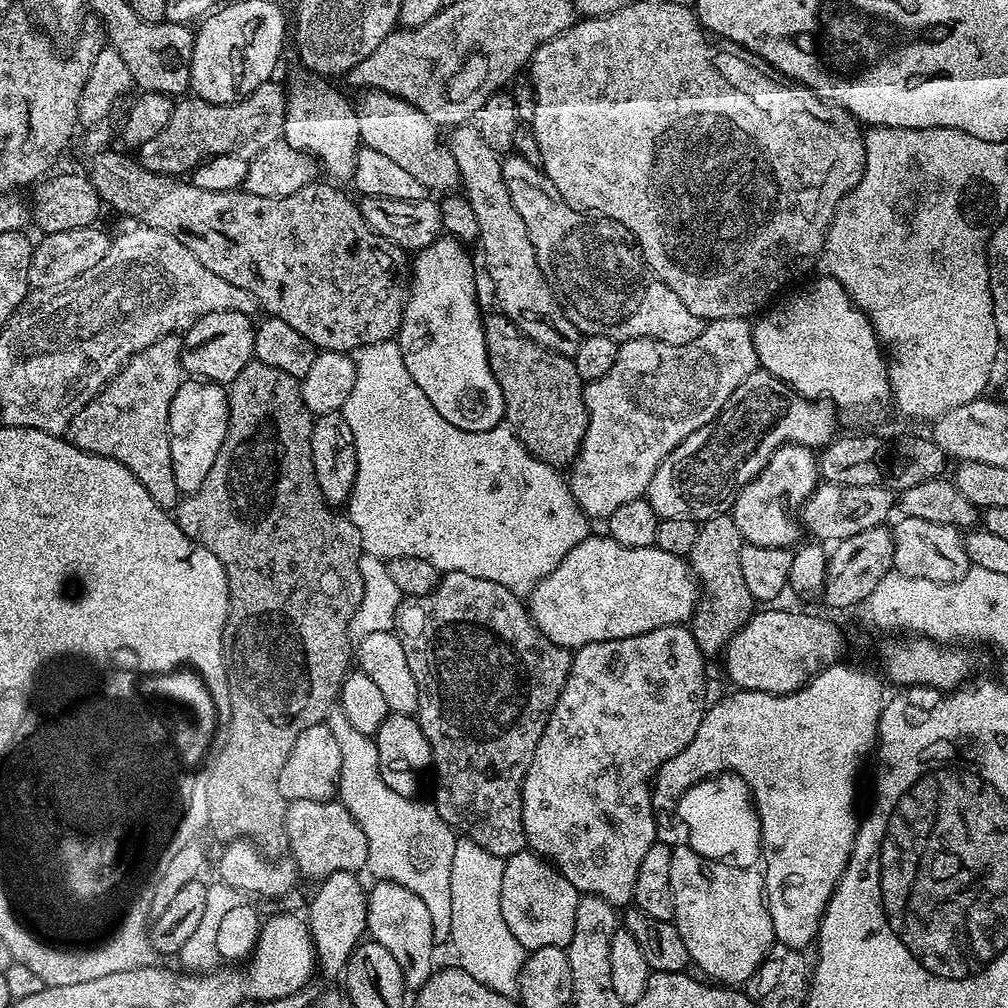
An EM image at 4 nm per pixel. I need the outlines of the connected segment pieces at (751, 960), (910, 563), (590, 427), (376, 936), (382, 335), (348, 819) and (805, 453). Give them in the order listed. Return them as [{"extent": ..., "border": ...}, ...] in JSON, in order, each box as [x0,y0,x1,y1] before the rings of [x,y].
[{"extent":[672,871,776,986],"border":[[[737,871],[732,872],[730,888],[738,890],[706,890],[704,896],[696,894],[700,890],[678,890],[678,896],[674,896],[672,920],[678,934],[682,934],[682,942],[686,942],[689,961],[697,964],[709,981],[720,986],[747,985],[776,938],[764,894],[763,871],[736,878]]]},{"extent":[891,515,970,584],"border":[[[901,515],[896,528],[891,529],[894,542],[892,566],[895,571],[910,578],[930,578],[930,582],[949,584],[962,578],[970,567],[964,549],[964,536],[961,529],[942,526],[938,522],[922,522],[922,518]]]},{"extent":[566,316,757,518],"border":[[[743,316],[709,320],[705,323],[702,334],[698,334],[698,338],[694,338],[694,342],[686,342],[682,346],[664,344],[660,340],[649,340],[647,338],[623,341],[618,350],[618,362],[614,362],[614,367],[606,374],[602,374],[602,378],[587,381],[584,386],[584,405],[588,411],[588,425],[586,426],[584,440],[578,446],[576,459],[572,461],[570,467],[567,469],[566,479],[568,488],[572,492],[572,497],[578,502],[578,506],[584,511],[585,516],[589,518],[595,518],[595,516],[607,518],[610,514],[614,514],[614,510],[618,510],[618,506],[622,506],[622,502],[634,502],[635,500],[641,499],[647,493],[648,487],[650,486],[650,478],[654,478],[654,474],[658,470],[660,463],[682,441],[690,438],[690,434],[694,434],[694,430],[698,430],[702,426],[706,426],[706,422],[714,420],[716,415],[722,410],[724,403],[730,398],[730,394],[734,394],[734,390],[738,390],[738,386],[742,386],[742,382],[746,382],[748,375],[757,371],[757,368],[754,338],[752,337],[752,324]]]},{"extent":[367,880,432,990],"border":[[[376,880],[373,888],[367,889],[367,935],[376,943],[386,946],[390,954],[402,969],[405,989],[415,990],[432,977],[432,927],[430,926],[430,913],[422,903],[422,898],[414,894],[414,890],[406,890],[406,886],[398,886],[398,882],[389,880]]]},{"extent":[86,150,410,354],"border":[[[108,150],[97,151],[100,153],[89,162],[86,175],[89,182],[94,186],[96,193],[99,194],[101,201],[107,207],[109,204],[114,211],[129,216],[132,222],[137,225],[146,228],[157,228],[166,234],[174,234],[174,238],[178,238],[178,242],[182,242],[182,246],[186,246],[186,250],[190,250],[194,254],[194,258],[198,258],[198,262],[202,262],[202,266],[206,266],[206,270],[214,270],[214,274],[218,274],[218,278],[226,278],[226,282],[246,290],[246,294],[250,294],[256,299],[256,303],[261,309],[265,308],[265,313],[268,316],[277,316],[282,318],[282,322],[294,326],[294,330],[298,330],[298,334],[302,334],[302,338],[309,340],[317,350],[352,354],[355,353],[357,348],[380,344],[383,340],[393,339],[399,333],[400,323],[404,317],[404,302],[408,299],[410,287],[409,253],[399,248],[394,242],[382,238],[382,234],[374,231],[362,218],[359,203],[355,199],[351,200],[346,193],[339,192],[336,189],[339,187],[335,183],[323,182],[324,184],[320,184],[321,182],[313,182],[302,186],[302,190],[294,190],[294,194],[286,194],[286,198],[266,198],[243,190],[235,192],[198,190],[198,186],[194,186],[187,179],[175,176],[160,176],[157,172],[146,170],[133,157],[131,160],[130,157],[123,156],[123,154],[128,155],[123,151],[120,151],[121,153],[104,151]]]},{"extent":[284,799,367,881],"border":[[[339,799],[291,801],[286,807],[284,829],[288,839],[288,852],[296,863],[297,870],[304,876],[313,876],[313,881],[322,881],[330,874],[359,873],[367,869],[366,834],[362,834],[362,826],[358,826],[350,810],[346,810]]]},{"extent":[730,444,820,548],"border":[[[784,444],[766,462],[766,466],[738,494],[730,515],[745,544],[792,548],[801,539],[802,524],[798,513],[820,480],[820,470],[813,449],[801,444]]]}]

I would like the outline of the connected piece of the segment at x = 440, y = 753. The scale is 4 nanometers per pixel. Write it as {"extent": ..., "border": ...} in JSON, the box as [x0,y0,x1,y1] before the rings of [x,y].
{"extent":[394,572,573,858],"border":[[[446,572],[441,575],[438,586],[430,590],[430,594],[421,596],[405,596],[401,599],[396,611],[394,627],[396,637],[402,642],[402,650],[406,650],[406,663],[410,665],[410,674],[414,674],[414,682],[418,682],[418,706],[415,717],[422,726],[422,734],[430,742],[432,751],[431,767],[436,768],[436,800],[434,806],[438,814],[461,837],[473,840],[484,850],[490,850],[495,856],[505,858],[525,851],[528,848],[528,835],[522,826],[522,786],[526,770],[530,770],[530,762],[534,758],[534,750],[538,750],[538,742],[542,738],[542,730],[546,730],[546,722],[558,702],[558,694],[562,694],[562,686],[566,686],[566,678],[570,674],[573,653],[567,648],[558,646],[536,629],[536,624],[526,607],[525,601],[515,592],[506,590],[506,586],[498,586],[498,582],[490,582],[486,578],[474,578],[474,574]]]}

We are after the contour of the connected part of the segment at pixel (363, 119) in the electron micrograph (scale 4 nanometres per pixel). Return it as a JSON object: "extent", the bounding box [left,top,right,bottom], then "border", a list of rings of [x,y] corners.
{"extent":[354,90,460,194],"border":[[[364,90],[359,96],[360,101],[357,99],[354,107],[363,147],[386,154],[386,158],[391,158],[397,166],[403,166],[413,178],[418,178],[429,193],[448,194],[460,188],[458,162],[454,162],[454,154],[450,154],[441,129],[430,122],[422,110],[394,94]]]}

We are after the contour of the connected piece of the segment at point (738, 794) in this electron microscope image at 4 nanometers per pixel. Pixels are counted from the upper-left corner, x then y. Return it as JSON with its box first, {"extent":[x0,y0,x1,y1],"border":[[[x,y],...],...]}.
{"extent":[677,772,761,868],"border":[[[723,772],[700,780],[681,793],[677,800],[678,816],[689,829],[687,845],[698,855],[719,860],[732,857],[740,868],[753,868],[761,861],[760,816],[752,803],[748,784],[739,775]]]}

